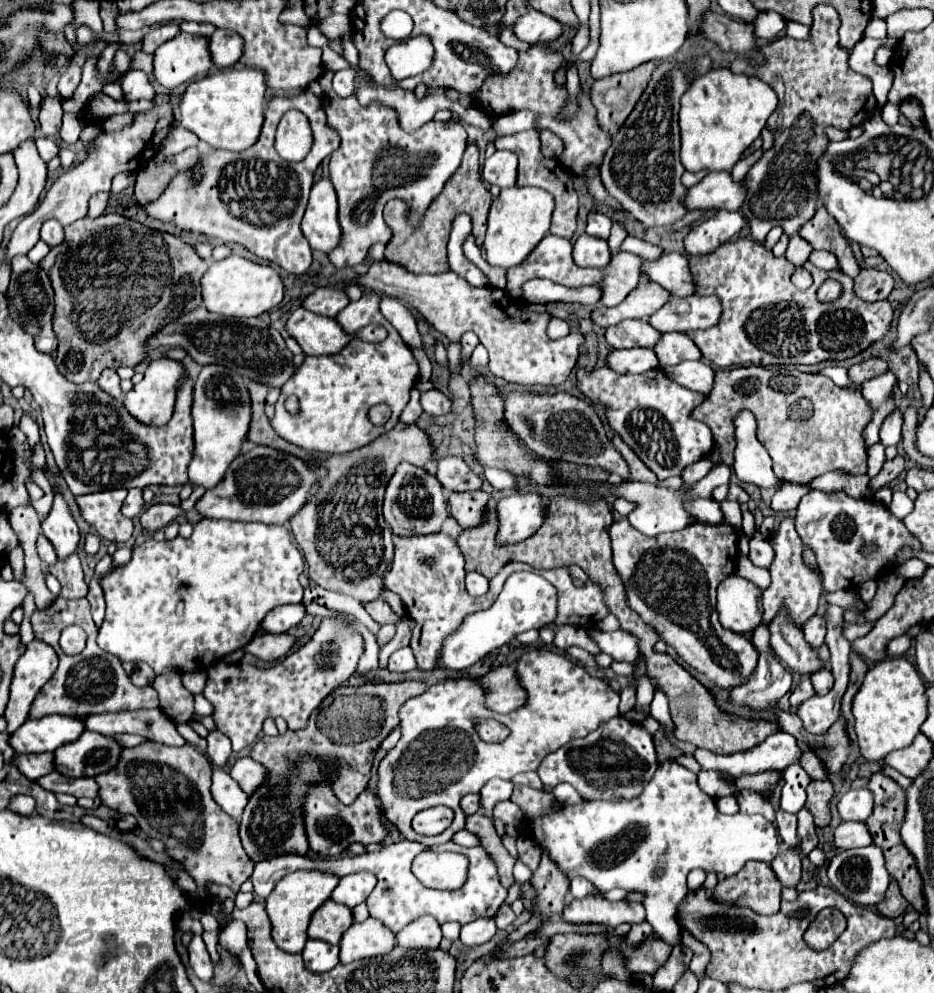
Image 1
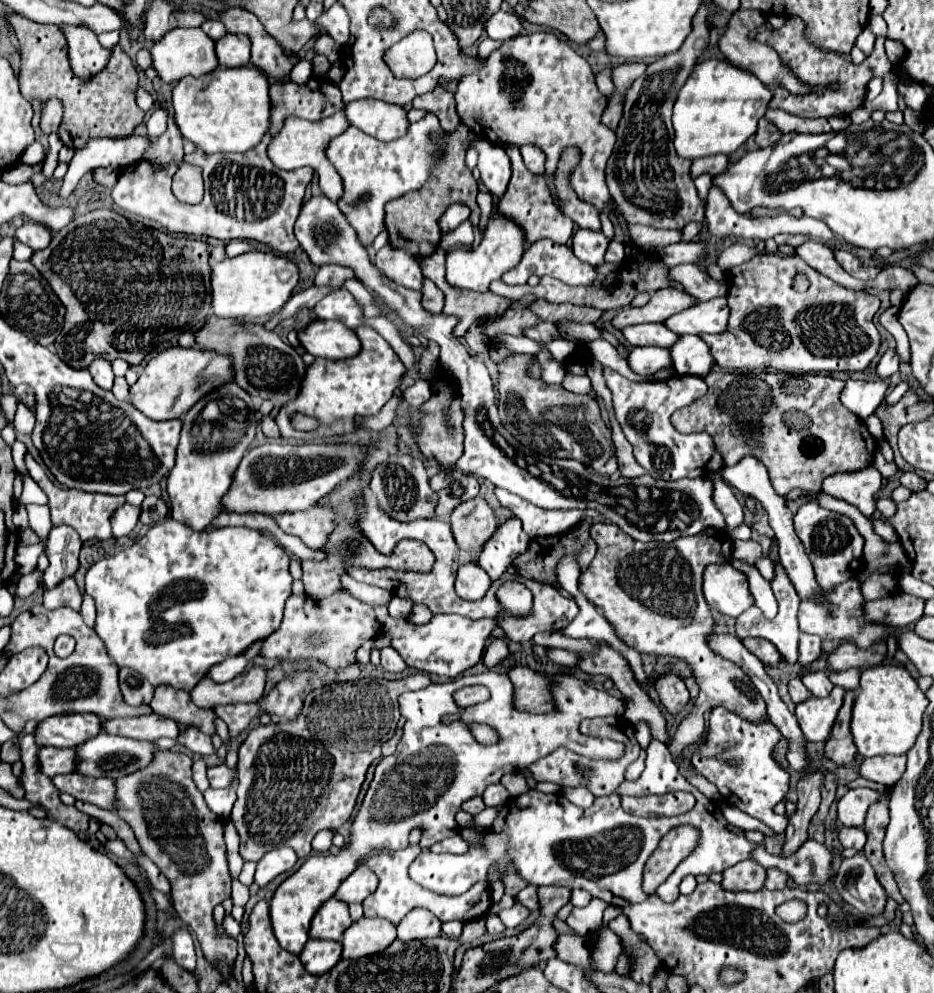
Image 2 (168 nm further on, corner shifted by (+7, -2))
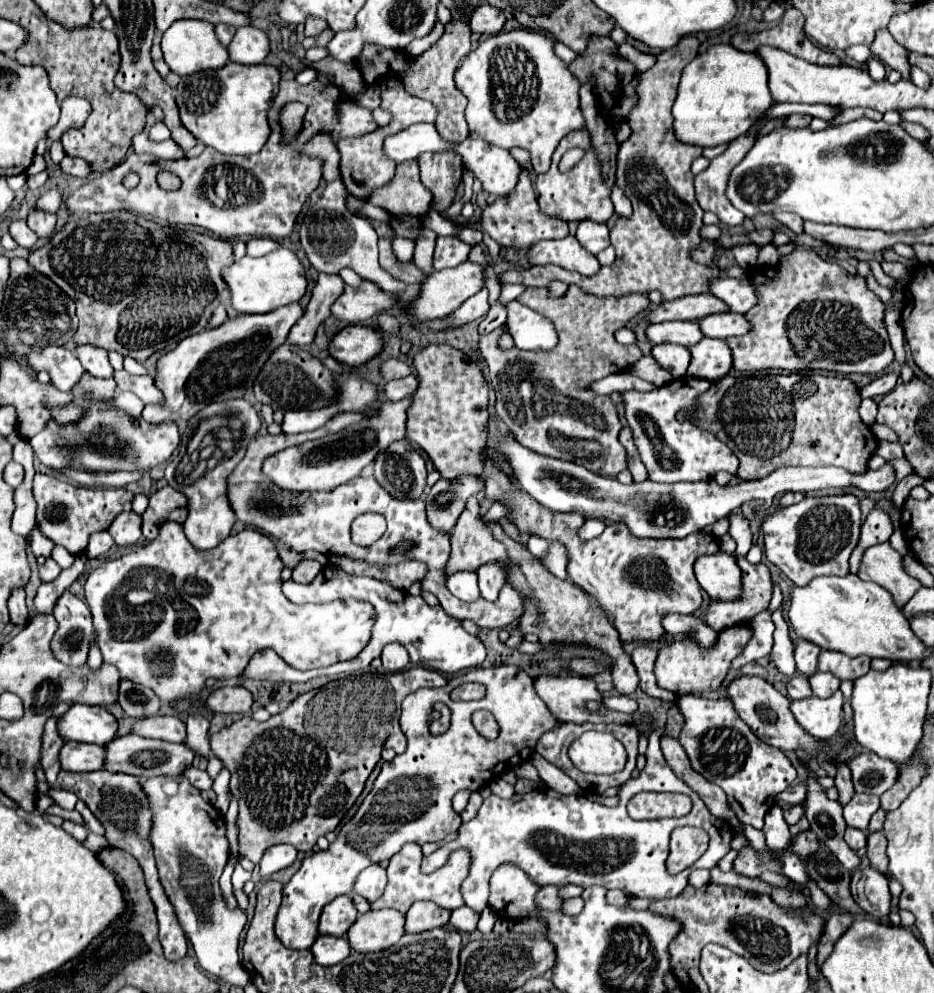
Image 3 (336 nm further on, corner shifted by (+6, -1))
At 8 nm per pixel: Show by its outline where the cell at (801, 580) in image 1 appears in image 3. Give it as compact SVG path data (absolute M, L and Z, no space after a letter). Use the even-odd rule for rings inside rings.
M783 605L773 613L773 623L775 623L773 633L775 643L771 651L771 661L785 677L791 677L795 673L795 659L793 659L793 641L789 637L789 625L783 617Z

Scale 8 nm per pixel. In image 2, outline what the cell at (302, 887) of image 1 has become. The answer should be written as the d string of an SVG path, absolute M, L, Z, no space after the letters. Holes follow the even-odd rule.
M498 672L462 676L446 684L430 684L430 688L402 694L398 698L400 712L408 718L404 736L396 754L378 762L374 780L366 792L360 812L350 826L350 842L344 844L336 856L308 856L308 860L274 892L270 902L270 918L280 946L292 954L302 952L304 944L308 942L312 916L328 898L336 894L338 886L358 868L362 860L366 860L366 856L372 856L374 852L406 848L408 836L414 828L422 830L422 848L430 848L432 844L454 836L458 832L454 814L460 810L462 802L482 796L486 786L500 782L504 774L528 768L532 762L548 756L558 746L566 746L568 750L578 752L590 760L622 758L624 744L582 735L578 726L584 718L622 716L626 708L624 700L608 694L606 690L596 690L574 676L552 678L552 692L558 704L558 712L552 714L518 712L514 708L514 688L510 678ZM472 684L486 686L490 690L490 700L470 708L458 708L452 700L452 692ZM444 714L458 714L460 718L458 722L444 726L440 722ZM472 722L492 726L498 734L498 742L492 746L476 742L470 732Z

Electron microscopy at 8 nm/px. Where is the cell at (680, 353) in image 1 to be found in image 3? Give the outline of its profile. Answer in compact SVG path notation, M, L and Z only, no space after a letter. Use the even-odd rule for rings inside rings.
M703 337L697 345L689 347L691 363L687 375L701 377L707 381L721 379L731 369L731 353L725 341Z

